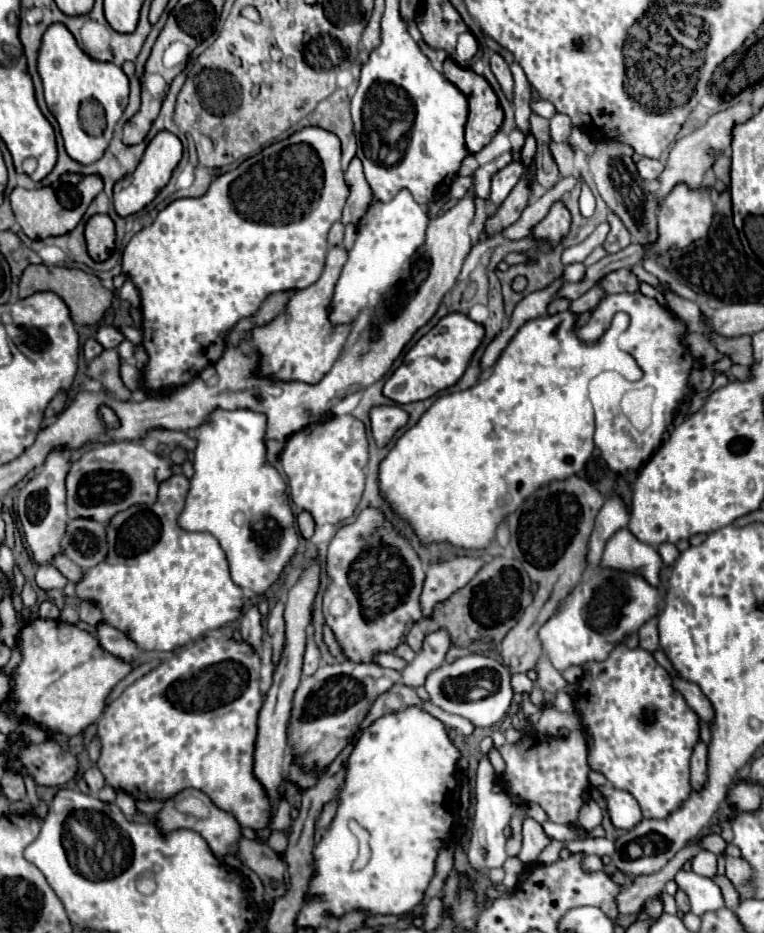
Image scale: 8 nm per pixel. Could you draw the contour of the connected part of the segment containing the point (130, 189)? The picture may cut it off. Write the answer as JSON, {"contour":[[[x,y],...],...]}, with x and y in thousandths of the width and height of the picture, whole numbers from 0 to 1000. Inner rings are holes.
{"contour":[[[209,140],[191,158],[188,166],[186,166],[186,173],[181,175],[178,183],[160,190],[152,198],[149,198],[149,222],[152,222],[152,228],[160,230],[160,233],[168,233],[178,226],[183,226],[186,222],[191,222],[204,209],[207,205],[223,194],[225,190],[225,183],[228,179],[233,177],[233,173],[238,170],[238,153],[236,149],[223,143],[223,140]]]}

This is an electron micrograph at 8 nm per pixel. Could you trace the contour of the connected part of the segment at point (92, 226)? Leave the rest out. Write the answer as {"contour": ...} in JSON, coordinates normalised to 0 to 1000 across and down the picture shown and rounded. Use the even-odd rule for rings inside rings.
{"contour":[[[128,228],[113,239],[113,263],[123,280],[139,280],[149,267],[149,237]]]}

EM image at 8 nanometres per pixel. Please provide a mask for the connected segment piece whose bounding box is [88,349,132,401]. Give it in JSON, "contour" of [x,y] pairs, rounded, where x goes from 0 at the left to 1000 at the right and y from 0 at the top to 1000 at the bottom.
{"contour":[[[136,374],[136,378],[131,378],[131,383],[115,391],[115,402],[134,408],[141,421],[147,421],[152,428],[170,430],[173,421],[157,406],[157,387],[160,385],[154,380],[154,374]]]}

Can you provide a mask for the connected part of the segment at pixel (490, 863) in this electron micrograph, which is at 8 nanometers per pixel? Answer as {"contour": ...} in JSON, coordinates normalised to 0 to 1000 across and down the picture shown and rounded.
{"contour":[[[639,814],[628,816],[626,822],[626,835],[623,835],[623,874],[620,874],[620,886],[615,895],[615,906],[613,906],[613,925],[623,936],[639,938],[641,931],[657,929],[662,923],[662,897],[660,897],[660,886],[668,882],[668,876],[675,867],[673,859],[665,852],[647,852],[644,850],[644,839],[647,839],[647,824]]]}

